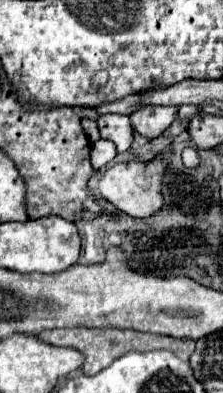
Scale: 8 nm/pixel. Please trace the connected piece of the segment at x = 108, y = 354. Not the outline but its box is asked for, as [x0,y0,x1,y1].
[38,327,194,375]

